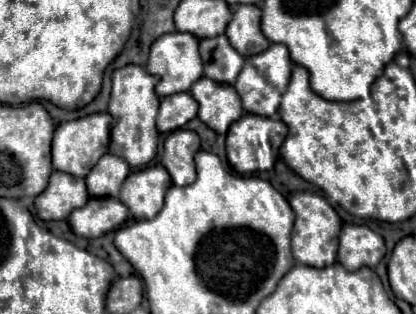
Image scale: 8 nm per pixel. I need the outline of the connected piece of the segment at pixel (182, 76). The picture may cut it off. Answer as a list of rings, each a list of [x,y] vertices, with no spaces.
[[[169,32],[159,36],[151,44],[149,60],[147,60],[147,72],[159,78],[159,84],[155,86],[157,96],[171,96],[177,92],[187,92],[199,76],[203,76],[203,64],[199,60],[199,40],[187,32]]]

